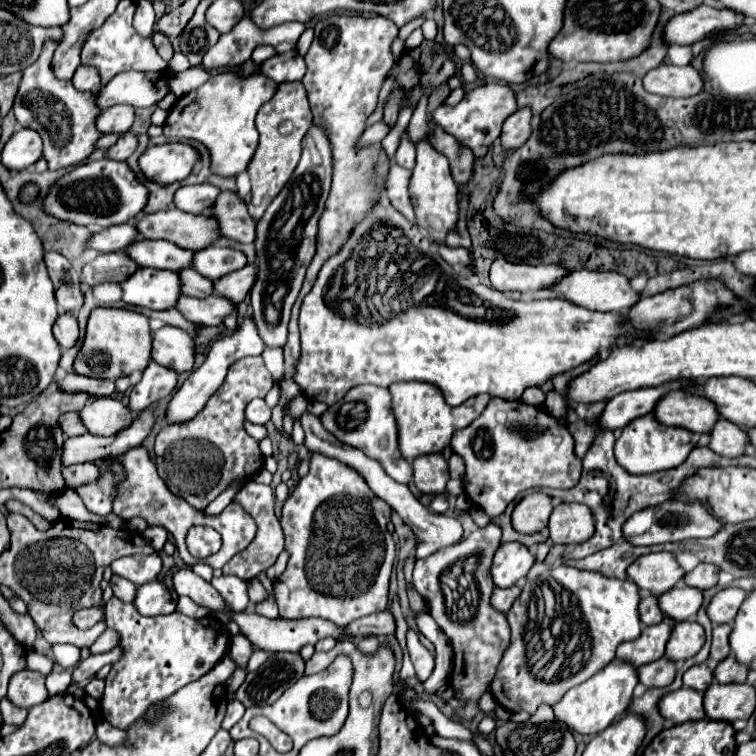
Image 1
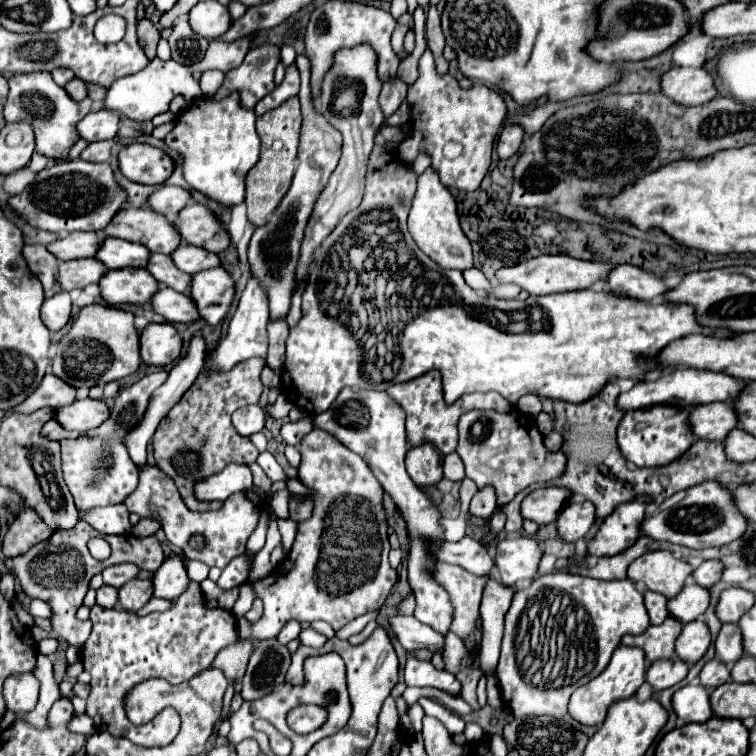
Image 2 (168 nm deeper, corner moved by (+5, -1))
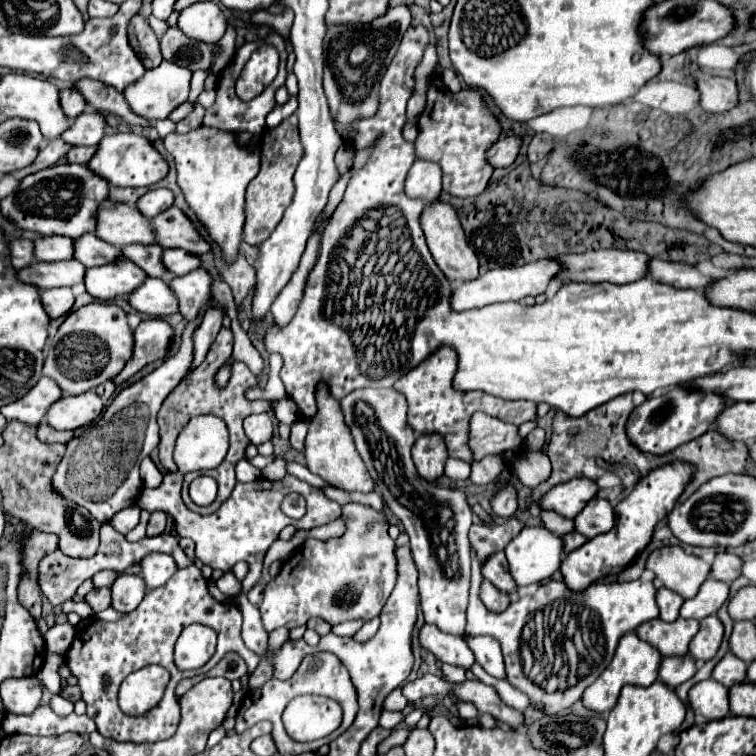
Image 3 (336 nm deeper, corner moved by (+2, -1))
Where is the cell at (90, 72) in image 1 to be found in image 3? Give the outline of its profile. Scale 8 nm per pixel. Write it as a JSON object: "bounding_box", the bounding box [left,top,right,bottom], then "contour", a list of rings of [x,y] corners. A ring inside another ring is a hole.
{"bounding_box":[60,88,86,118],"contour":[[[68,88],[60,92],[60,104],[68,118],[76,118],[86,108],[86,100],[82,98],[82,94],[78,90],[68,90]]]}

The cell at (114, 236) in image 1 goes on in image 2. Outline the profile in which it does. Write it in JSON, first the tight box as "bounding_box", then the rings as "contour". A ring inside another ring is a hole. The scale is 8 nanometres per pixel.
{"bounding_box":[47,232,105,260],"contour":[[[71,232],[65,238],[59,238],[57,242],[49,244],[47,250],[55,254],[59,260],[77,260],[95,256],[99,250],[99,240],[105,236],[101,232]]]}

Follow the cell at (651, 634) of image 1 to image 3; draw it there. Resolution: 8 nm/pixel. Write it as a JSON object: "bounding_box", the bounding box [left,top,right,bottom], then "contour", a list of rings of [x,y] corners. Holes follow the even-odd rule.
{"bounding_box":[636,618,698,656],"contour":[[[654,618],[644,622],[636,634],[658,648],[662,656],[684,656],[688,654],[688,644],[698,630],[698,620],[678,618],[676,622],[664,622],[660,618]]]}

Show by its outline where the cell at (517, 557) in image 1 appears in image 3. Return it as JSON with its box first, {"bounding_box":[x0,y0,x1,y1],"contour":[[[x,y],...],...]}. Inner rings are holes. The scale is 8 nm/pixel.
{"bounding_box":[506,528,564,586],"contour":[[[524,528],[508,546],[506,558],[510,574],[518,586],[542,582],[560,568],[564,542],[546,528]]]}

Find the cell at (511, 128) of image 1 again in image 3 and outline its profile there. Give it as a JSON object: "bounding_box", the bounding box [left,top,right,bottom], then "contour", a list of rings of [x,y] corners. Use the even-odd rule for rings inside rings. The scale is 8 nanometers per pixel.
{"bounding_box":[486,136,522,168],"contour":[[[508,136],[508,138],[498,140],[486,152],[488,164],[494,166],[494,168],[508,168],[516,160],[516,156],[518,156],[520,144],[522,144],[522,140],[516,138],[516,136]]]}

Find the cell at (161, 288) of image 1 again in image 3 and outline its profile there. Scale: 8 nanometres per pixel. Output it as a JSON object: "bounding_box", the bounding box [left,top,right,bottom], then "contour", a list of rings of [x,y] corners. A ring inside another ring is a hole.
{"bounding_box":[84,256,146,300],"contour":[[[118,256],[118,260],[106,264],[106,266],[94,266],[86,270],[84,284],[88,294],[92,294],[98,300],[114,300],[116,296],[128,296],[142,284],[146,274],[142,268],[134,266],[132,260],[126,260],[124,256]]]}

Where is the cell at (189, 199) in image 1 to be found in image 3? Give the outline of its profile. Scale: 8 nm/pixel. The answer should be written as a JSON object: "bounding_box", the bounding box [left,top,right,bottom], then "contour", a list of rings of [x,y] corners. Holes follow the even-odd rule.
{"bounding_box":[136,188,174,220],"contour":[[[154,188],[148,190],[136,204],[136,208],[140,210],[142,216],[146,216],[148,220],[152,220],[156,214],[168,210],[174,204],[174,194],[166,188]]]}

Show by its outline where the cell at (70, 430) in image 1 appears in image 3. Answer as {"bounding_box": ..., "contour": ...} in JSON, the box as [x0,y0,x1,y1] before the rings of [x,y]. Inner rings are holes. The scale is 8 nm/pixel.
{"bounding_box":[38,422,72,444],"contour":[[[40,422],[40,426],[38,426],[38,440],[42,440],[42,442],[62,442],[62,444],[66,444],[68,440],[72,440],[72,432],[60,432],[60,430],[54,430],[54,428],[50,428],[46,422]]]}

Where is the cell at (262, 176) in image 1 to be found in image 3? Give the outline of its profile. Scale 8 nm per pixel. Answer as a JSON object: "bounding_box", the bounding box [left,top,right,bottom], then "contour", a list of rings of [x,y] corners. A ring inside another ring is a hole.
{"bounding_box":[244,114,302,246],"contour":[[[292,114],[278,128],[272,128],[270,132],[264,132],[262,136],[262,168],[258,176],[246,188],[244,240],[250,246],[260,246],[262,240],[266,240],[270,232],[274,232],[274,228],[278,226],[284,210],[288,208],[294,196],[292,176],[300,158],[302,158],[302,144],[300,144],[300,134],[298,134],[298,118],[296,114]]]}

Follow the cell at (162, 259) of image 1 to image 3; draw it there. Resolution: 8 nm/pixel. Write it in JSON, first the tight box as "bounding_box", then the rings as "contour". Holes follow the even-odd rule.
{"bounding_box":[72,234,120,268],"contour":[[[86,234],[86,236],[80,236],[74,240],[74,256],[72,258],[78,260],[80,264],[84,264],[86,268],[110,264],[118,256],[120,256],[118,248],[104,244],[94,234]]]}

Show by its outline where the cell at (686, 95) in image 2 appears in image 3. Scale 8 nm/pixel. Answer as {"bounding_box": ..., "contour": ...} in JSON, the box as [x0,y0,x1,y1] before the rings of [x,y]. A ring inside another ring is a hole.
{"bounding_box":[698,76,738,112],"contour":[[[710,76],[698,78],[700,104],[706,112],[728,112],[738,104],[738,88],[734,80]]]}

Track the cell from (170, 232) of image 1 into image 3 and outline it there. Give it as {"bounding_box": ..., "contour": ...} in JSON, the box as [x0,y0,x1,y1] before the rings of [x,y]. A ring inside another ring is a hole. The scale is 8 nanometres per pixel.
{"bounding_box":[96,200,154,246],"contour":[[[104,200],[96,212],[96,236],[112,246],[126,246],[134,242],[154,242],[150,220],[140,216],[136,208]]]}

